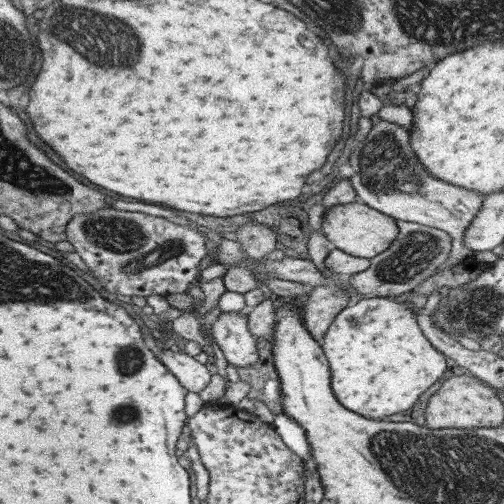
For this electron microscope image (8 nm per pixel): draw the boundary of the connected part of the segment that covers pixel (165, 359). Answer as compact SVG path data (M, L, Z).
M161 349L158 352L158 360L187 392L198 394L209 382L211 375L205 365L182 351L172 352L170 349Z

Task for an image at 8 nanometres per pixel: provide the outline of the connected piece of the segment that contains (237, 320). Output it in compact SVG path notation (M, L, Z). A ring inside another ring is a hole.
M246 310L220 312L211 322L211 335L226 362L234 368L257 362L257 347L253 335L248 332Z

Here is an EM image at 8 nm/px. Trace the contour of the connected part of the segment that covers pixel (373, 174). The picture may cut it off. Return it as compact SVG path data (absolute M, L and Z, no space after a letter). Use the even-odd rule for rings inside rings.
M381 119L375 121L366 137L361 142L354 142L347 160L353 169L348 181L359 202L395 221L438 228L450 236L449 258L436 269L437 273L473 255L463 246L461 237L469 221L477 214L484 195L433 178L413 154L406 128Z

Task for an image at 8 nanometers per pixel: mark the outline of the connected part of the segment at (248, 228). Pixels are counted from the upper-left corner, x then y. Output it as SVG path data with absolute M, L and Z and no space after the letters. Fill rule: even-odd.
M244 223L232 233L246 258L253 261L265 260L268 252L277 246L275 234L269 227L260 223Z

